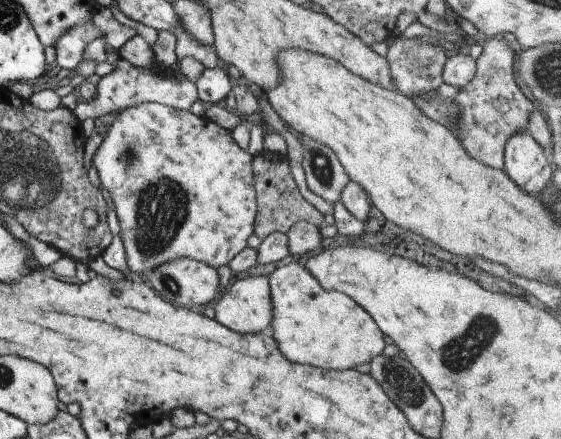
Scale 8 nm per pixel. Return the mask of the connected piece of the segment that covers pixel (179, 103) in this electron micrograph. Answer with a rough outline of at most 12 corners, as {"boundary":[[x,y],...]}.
{"boundary":[[118,58],[96,97],[72,111],[81,123],[154,102],[189,110],[195,83]]}

